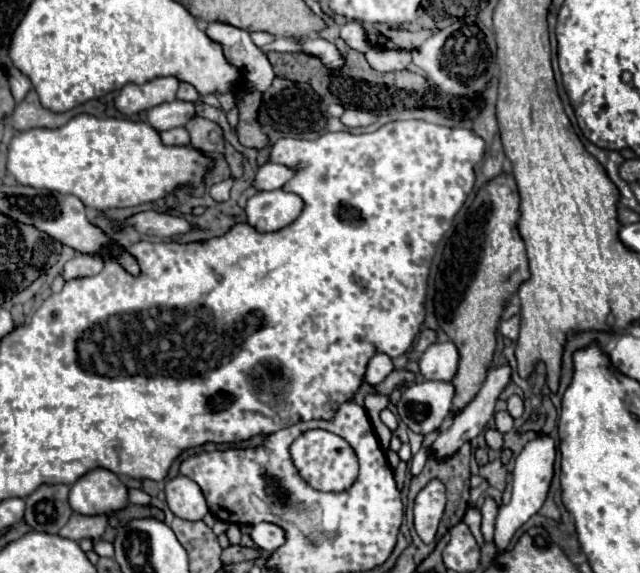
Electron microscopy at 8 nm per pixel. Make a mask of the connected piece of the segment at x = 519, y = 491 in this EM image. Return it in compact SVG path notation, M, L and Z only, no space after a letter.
M549 436L535 438L517 456L515 470L513 470L513 494L511 494L511 502L505 504L505 506L501 506L501 510L497 514L497 524L495 524L495 538L497 538L495 546L497 546L497 552L505 552L505 548L511 542L511 538L515 536L515 532L533 514L537 514L541 510L543 502L547 500L547 492L551 488L551 480L553 480L553 474L555 474L555 456L557 456L557 446L555 446L555 440L549 438Z

